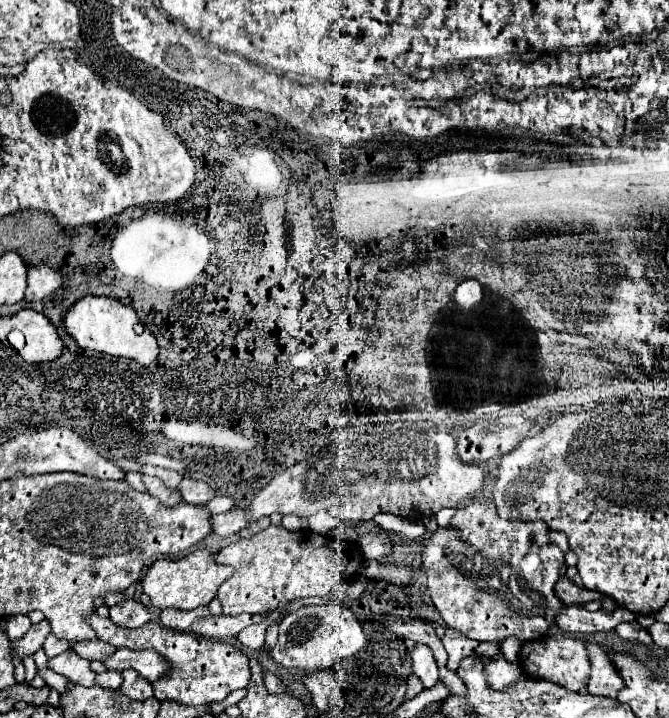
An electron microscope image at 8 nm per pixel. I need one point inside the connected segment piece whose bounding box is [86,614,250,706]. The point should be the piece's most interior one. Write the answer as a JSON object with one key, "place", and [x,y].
{"place":[204,671]}

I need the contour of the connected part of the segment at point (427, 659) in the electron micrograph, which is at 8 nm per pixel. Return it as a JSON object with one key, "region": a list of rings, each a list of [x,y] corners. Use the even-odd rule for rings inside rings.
{"region":[[[416,644],[412,650],[412,670],[422,680],[424,688],[434,688],[438,684],[438,666],[428,646]]]}

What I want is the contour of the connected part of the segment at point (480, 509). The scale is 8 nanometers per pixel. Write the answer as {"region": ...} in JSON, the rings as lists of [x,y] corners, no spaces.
{"region":[[[476,500],[456,512],[450,528],[438,528],[424,542],[422,552],[432,602],[444,622],[476,642],[498,646],[510,636],[530,642],[550,634],[564,608],[564,602],[554,594],[564,554],[548,542],[548,526],[544,522],[502,520],[494,502]]]}

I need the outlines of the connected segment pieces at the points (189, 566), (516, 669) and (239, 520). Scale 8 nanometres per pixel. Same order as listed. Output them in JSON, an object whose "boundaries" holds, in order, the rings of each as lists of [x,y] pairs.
{"boundaries":[[[[196,550],[180,560],[156,560],[148,574],[144,576],[144,594],[150,596],[152,604],[160,610],[178,608],[178,610],[194,610],[198,606],[208,606],[218,588],[232,576],[230,566],[220,566],[212,560],[208,550]]],[[[500,652],[498,656],[488,656],[488,660],[484,662],[484,674],[492,690],[506,690],[517,682],[522,673],[518,663],[508,662]]],[[[232,508],[224,514],[210,518],[210,526],[212,526],[212,534],[232,536],[244,526],[248,526],[248,522],[246,522],[246,514],[242,514],[242,508]]]]}

